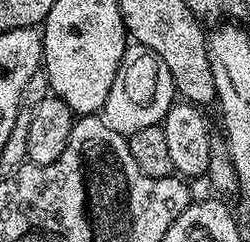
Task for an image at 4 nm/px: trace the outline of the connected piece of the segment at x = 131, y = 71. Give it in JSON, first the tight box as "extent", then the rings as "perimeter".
{"extent":[104,43,175,135],"perimeter":[[[137,43],[127,44],[120,67],[116,71],[116,79],[112,79],[112,91],[108,91],[104,110],[104,119],[112,127],[112,131],[129,135],[144,131],[144,127],[165,122],[166,113],[175,101],[172,71],[168,71],[164,59],[160,59],[160,55],[156,55],[156,51],[148,47]]]}

